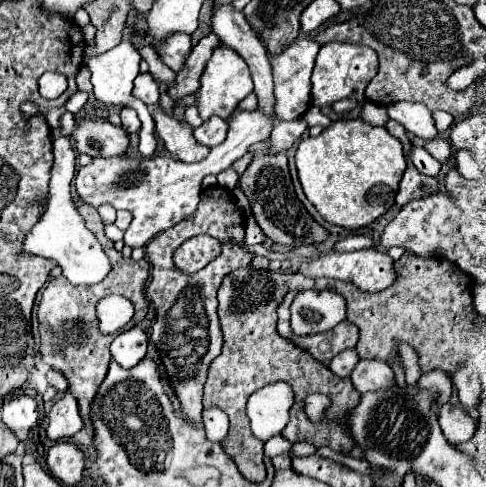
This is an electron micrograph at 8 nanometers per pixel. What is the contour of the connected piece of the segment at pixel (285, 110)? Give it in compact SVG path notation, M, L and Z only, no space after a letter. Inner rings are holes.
M299 38L289 48L285 48L279 56L271 58L273 64L273 80L275 80L275 112L281 120L295 120L299 118L311 104L311 72L313 62L319 52L319 44L311 38Z

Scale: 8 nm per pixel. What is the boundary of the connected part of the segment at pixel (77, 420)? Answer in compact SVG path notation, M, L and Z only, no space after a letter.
M69 392L59 398L49 414L49 426L47 426L47 436L53 442L59 440L69 440L73 438L79 430L83 428L81 416L79 416L79 404L75 400L75 396L71 396Z

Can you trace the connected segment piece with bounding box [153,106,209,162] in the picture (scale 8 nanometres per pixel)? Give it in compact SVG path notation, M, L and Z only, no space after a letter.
M159 106L153 110L153 120L155 120L155 132L163 140L165 148L181 162L199 162L209 154L209 148L197 144L187 126L179 124Z

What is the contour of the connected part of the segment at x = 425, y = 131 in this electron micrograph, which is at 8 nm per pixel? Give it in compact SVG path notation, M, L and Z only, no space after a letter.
M395 102L387 106L389 118L397 120L399 124L405 126L407 132L417 134L419 138L433 140L437 136L437 128L431 118L431 110L423 104L415 102Z

